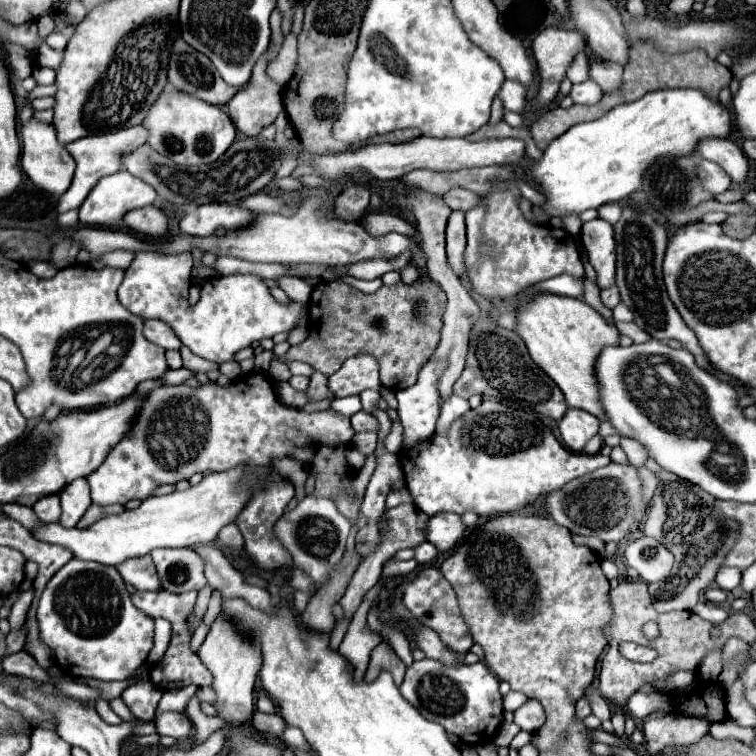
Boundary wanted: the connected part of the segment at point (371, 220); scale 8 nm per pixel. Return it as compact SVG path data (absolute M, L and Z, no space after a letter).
M366 212L360 219L364 229L373 236L382 236L389 232L397 232L420 241L418 230L410 223L389 212Z

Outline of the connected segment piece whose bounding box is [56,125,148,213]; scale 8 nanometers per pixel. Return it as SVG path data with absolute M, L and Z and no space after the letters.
M136 125L136 127L128 127L128 129L120 129L120 131L114 131L114 133L104 133L104 135L92 135L92 137L82 137L78 141L72 141L66 145L66 149L70 151L70 155L74 157L76 161L76 173L74 173L74 179L72 179L72 185L68 187L66 193L62 193L58 197L58 203L56 203L56 213L66 213L70 209L78 209L84 199L88 197L88 193L92 191L92 187L100 181L100 177L104 175L112 175L116 171L122 169L122 161L128 153L132 153L136 147L140 147L144 141L146 141L148 133L142 125Z

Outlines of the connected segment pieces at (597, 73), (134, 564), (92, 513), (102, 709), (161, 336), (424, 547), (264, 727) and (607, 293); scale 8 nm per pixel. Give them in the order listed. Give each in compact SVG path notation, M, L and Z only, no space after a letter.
M594 61L590 65L590 79L592 77L604 93L616 93L618 89L622 89L622 65Z
M150 555L124 561L116 569L124 577L124 581L130 583L138 591L160 591L162 589L162 581L158 577L158 571L156 571Z
M92 503L92 505L90 505L90 509L88 509L88 511L82 515L82 519L78 521L78 529L84 529L84 527L92 525L94 521L98 521L98 519L100 519L100 517L104 517L104 515L120 513L120 511L124 511L124 505L108 505L108 507L102 507L102 505Z
M98 699L98 701L96 701L96 711L98 711L98 715L100 715L108 725L120 725L120 723L122 723L122 719L110 709L108 701L104 701L104 699Z
M156 319L144 321L144 337L148 341L160 345L162 349L180 349L180 345L182 345L170 327L162 321L156 321Z
M424 541L424 543L418 545L414 551L416 551L416 557L414 557L414 559L416 559L418 563L422 563L422 565L434 561L434 559L440 555L440 551L438 551L430 541Z
M256 711L254 717L252 717L252 725L256 727L256 731L272 733L272 735L280 737L286 723L284 723L284 719L278 717L278 715L270 715L270 713L260 713L260 711Z
M610 287L610 289L600 291L600 299L602 299L602 303L604 303L608 309L614 309L614 307L620 303L620 293L618 293L618 287Z

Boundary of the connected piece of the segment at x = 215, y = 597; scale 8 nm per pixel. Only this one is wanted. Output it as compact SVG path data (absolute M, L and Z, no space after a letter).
M215 590L210 598L207 611L204 615L204 622L207 626L207 630L210 629L210 625L213 623L216 615L220 612L221 601L219 591Z

